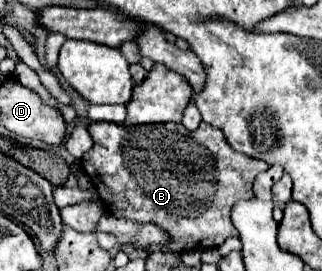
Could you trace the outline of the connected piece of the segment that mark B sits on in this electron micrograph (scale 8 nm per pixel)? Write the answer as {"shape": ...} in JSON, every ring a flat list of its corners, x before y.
{"shape":[[92,122,88,126,94,146,84,152,82,166,92,178,94,188,104,202,106,210,120,218,138,224,156,224,168,236,168,246,150,246,150,252,186,252,186,250,208,250,220,246,226,238,238,236,238,230,230,222,230,208,238,200,250,200,254,178,268,168,262,160,240,154,226,144,224,134,218,128,202,122,194,132,188,132,182,124,144,124,144,126,120,126,114,122]]}

